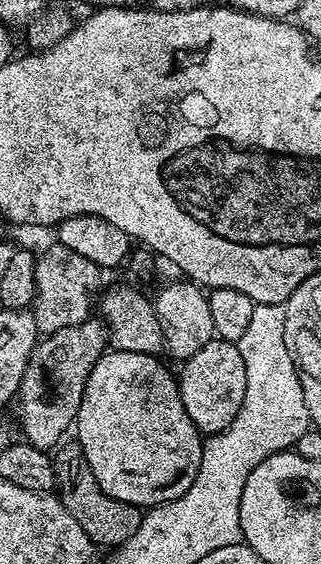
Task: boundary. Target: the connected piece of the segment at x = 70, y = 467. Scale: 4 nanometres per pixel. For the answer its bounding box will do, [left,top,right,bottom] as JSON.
[52,441,141,548]

